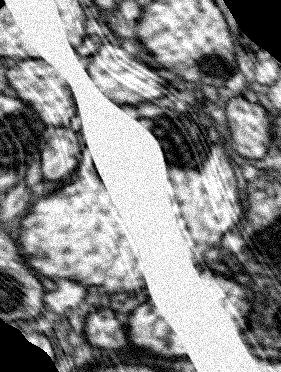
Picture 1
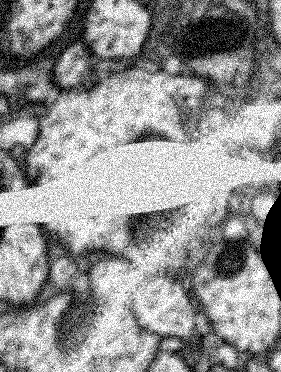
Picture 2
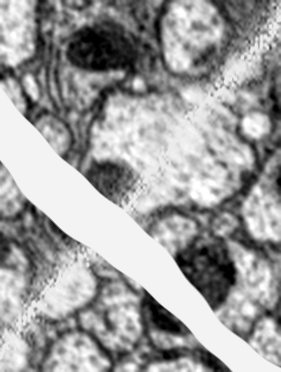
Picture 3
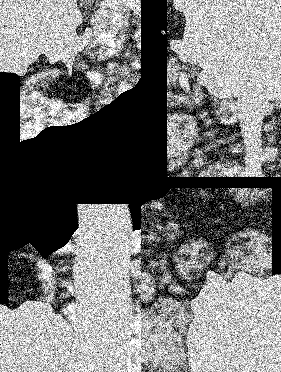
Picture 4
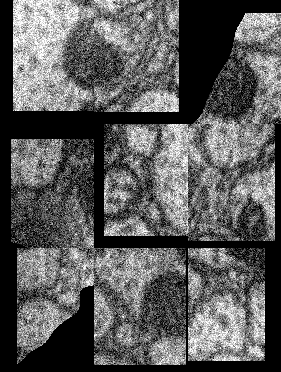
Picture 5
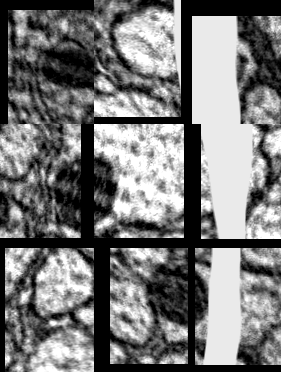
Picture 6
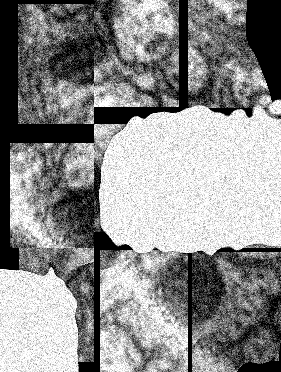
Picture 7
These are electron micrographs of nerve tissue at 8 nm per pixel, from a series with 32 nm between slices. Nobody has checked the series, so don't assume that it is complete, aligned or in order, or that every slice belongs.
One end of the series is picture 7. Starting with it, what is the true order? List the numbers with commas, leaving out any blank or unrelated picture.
7, 3, 4, 6, 5, 2, 1

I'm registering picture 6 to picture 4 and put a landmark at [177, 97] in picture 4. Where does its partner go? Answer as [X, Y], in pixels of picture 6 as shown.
[114, 319]

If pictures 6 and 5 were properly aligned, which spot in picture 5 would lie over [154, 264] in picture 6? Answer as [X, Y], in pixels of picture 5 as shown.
[173, 344]

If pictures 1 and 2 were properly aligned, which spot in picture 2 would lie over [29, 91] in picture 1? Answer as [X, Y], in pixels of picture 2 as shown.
[110, 364]

